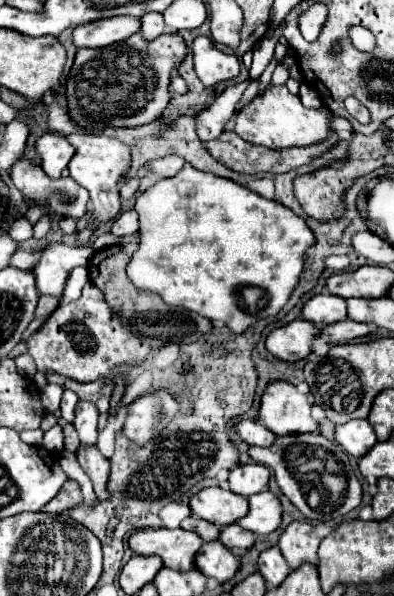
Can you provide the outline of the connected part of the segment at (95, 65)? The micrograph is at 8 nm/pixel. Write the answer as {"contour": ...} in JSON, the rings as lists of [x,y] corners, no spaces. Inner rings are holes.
{"contour":[[[135,33],[127,41],[109,47],[79,49],[65,83],[69,119],[77,127],[89,131],[139,127],[155,121],[169,103],[171,73],[185,55],[185,41],[177,35],[161,35],[153,41],[145,41]]]}

